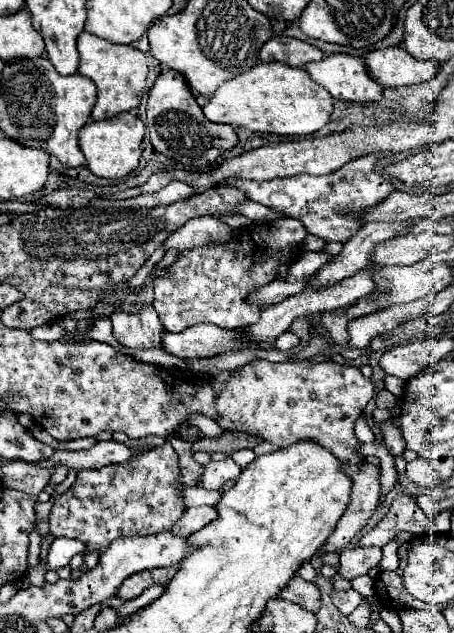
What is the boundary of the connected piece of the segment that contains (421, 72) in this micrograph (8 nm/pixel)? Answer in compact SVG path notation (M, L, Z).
M387 47L371 51L365 57L369 75L381 87L399 87L425 83L437 73L435 61L419 61L411 57L403 47Z

